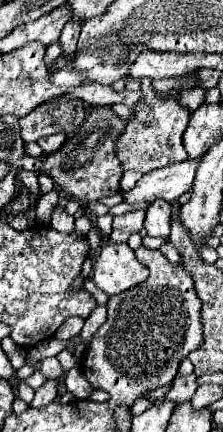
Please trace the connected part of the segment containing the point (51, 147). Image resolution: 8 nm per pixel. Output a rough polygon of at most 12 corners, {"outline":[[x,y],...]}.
{"outline":[[65,134],[39,138],[45,154],[55,154],[65,142]]}

